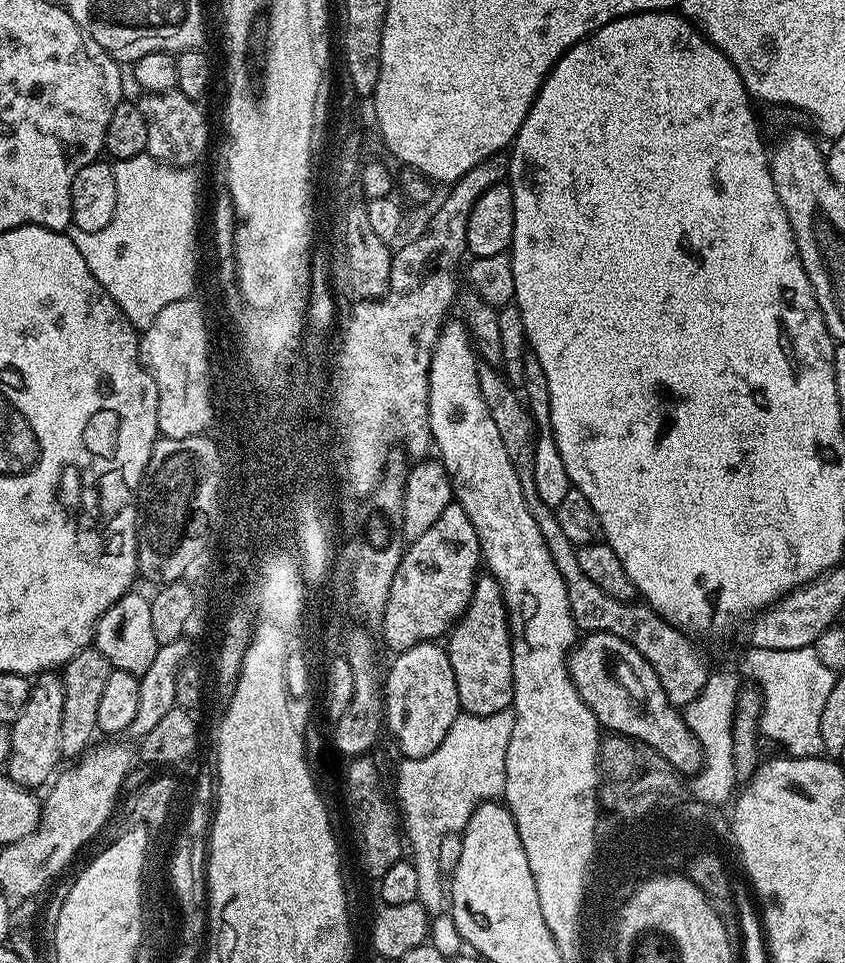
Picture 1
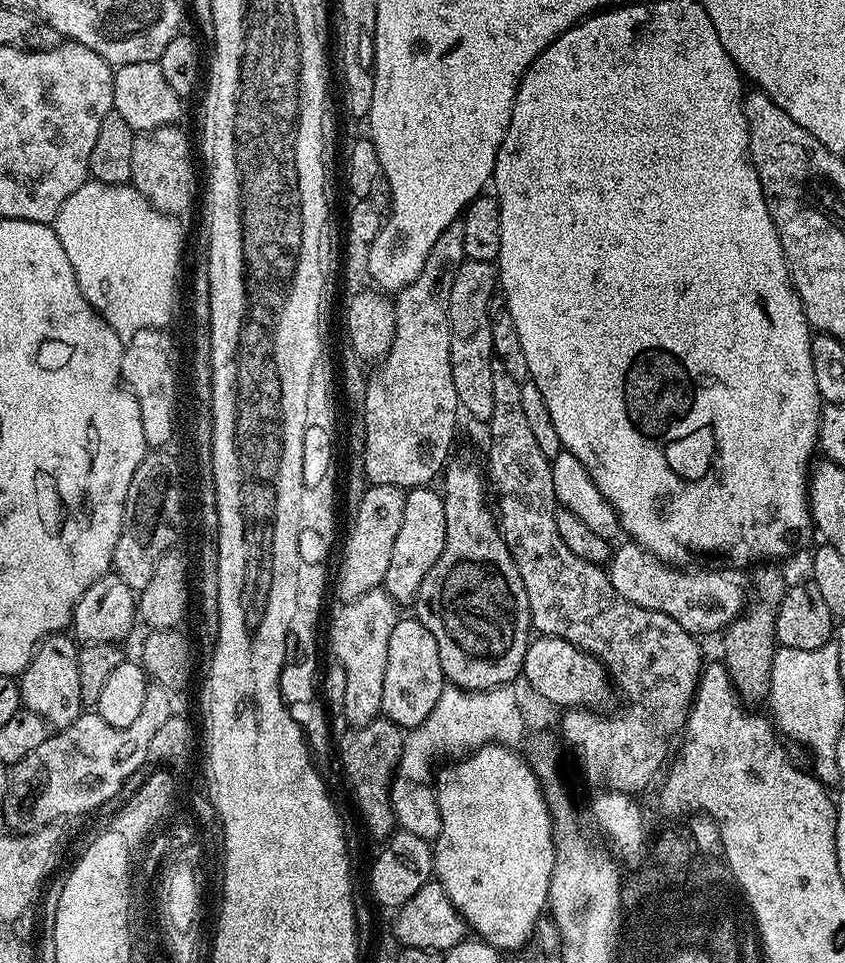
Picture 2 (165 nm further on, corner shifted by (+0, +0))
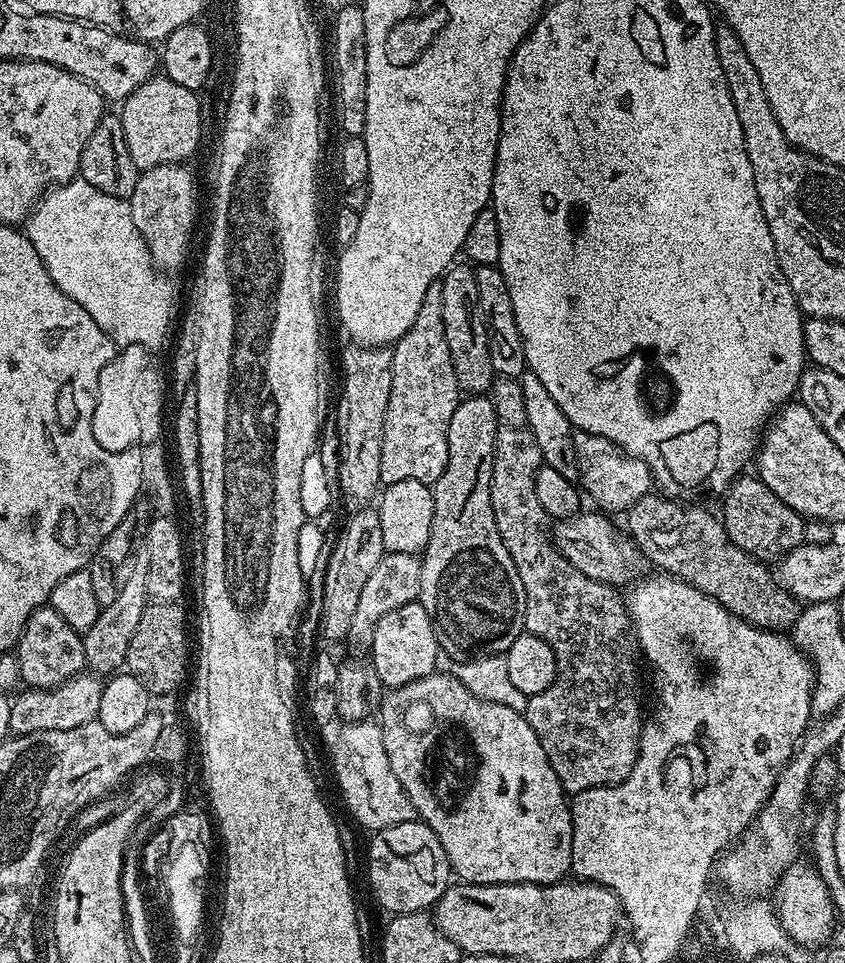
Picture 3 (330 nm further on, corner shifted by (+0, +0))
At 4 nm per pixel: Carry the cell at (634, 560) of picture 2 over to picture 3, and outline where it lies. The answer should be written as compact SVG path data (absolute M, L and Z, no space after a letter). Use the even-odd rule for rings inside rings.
M581 511L579 514L559 521L551 529L550 535L556 545L556 549L586 578L598 580L609 586L620 586L620 583L636 568L638 552L631 539L622 537L616 533L616 528L611 524L607 515L599 511Z

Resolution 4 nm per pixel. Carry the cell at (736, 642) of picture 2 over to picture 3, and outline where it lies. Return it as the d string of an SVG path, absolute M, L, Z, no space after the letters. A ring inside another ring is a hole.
M741 474L728 485L727 492L723 493L724 512L722 519L724 529L734 542L734 546L742 549L747 556L755 556L761 562L779 561L792 548L804 543L805 517L798 515L770 486L760 481L759 475Z

